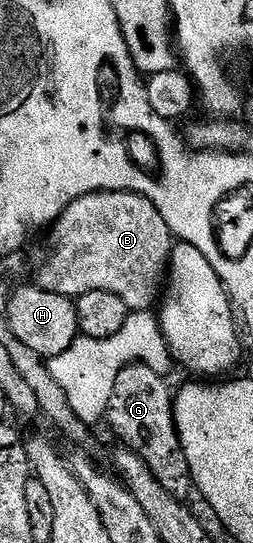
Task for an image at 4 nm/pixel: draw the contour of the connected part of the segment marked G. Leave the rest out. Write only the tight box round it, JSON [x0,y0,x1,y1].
[105,363,192,501]

